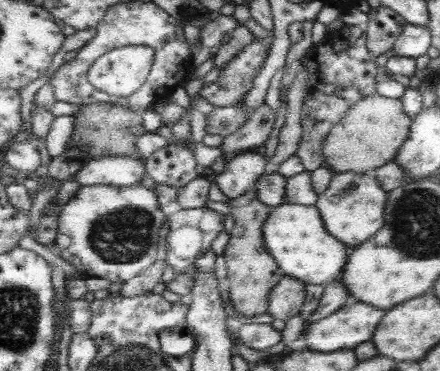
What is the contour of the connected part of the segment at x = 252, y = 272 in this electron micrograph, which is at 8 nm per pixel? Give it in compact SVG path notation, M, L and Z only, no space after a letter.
M258 193L229 198L234 226L230 231L229 246L224 258L227 268L227 290L234 308L245 317L259 316L270 309L270 294L286 274L281 270L275 256L267 248L263 227L273 206L262 201Z

